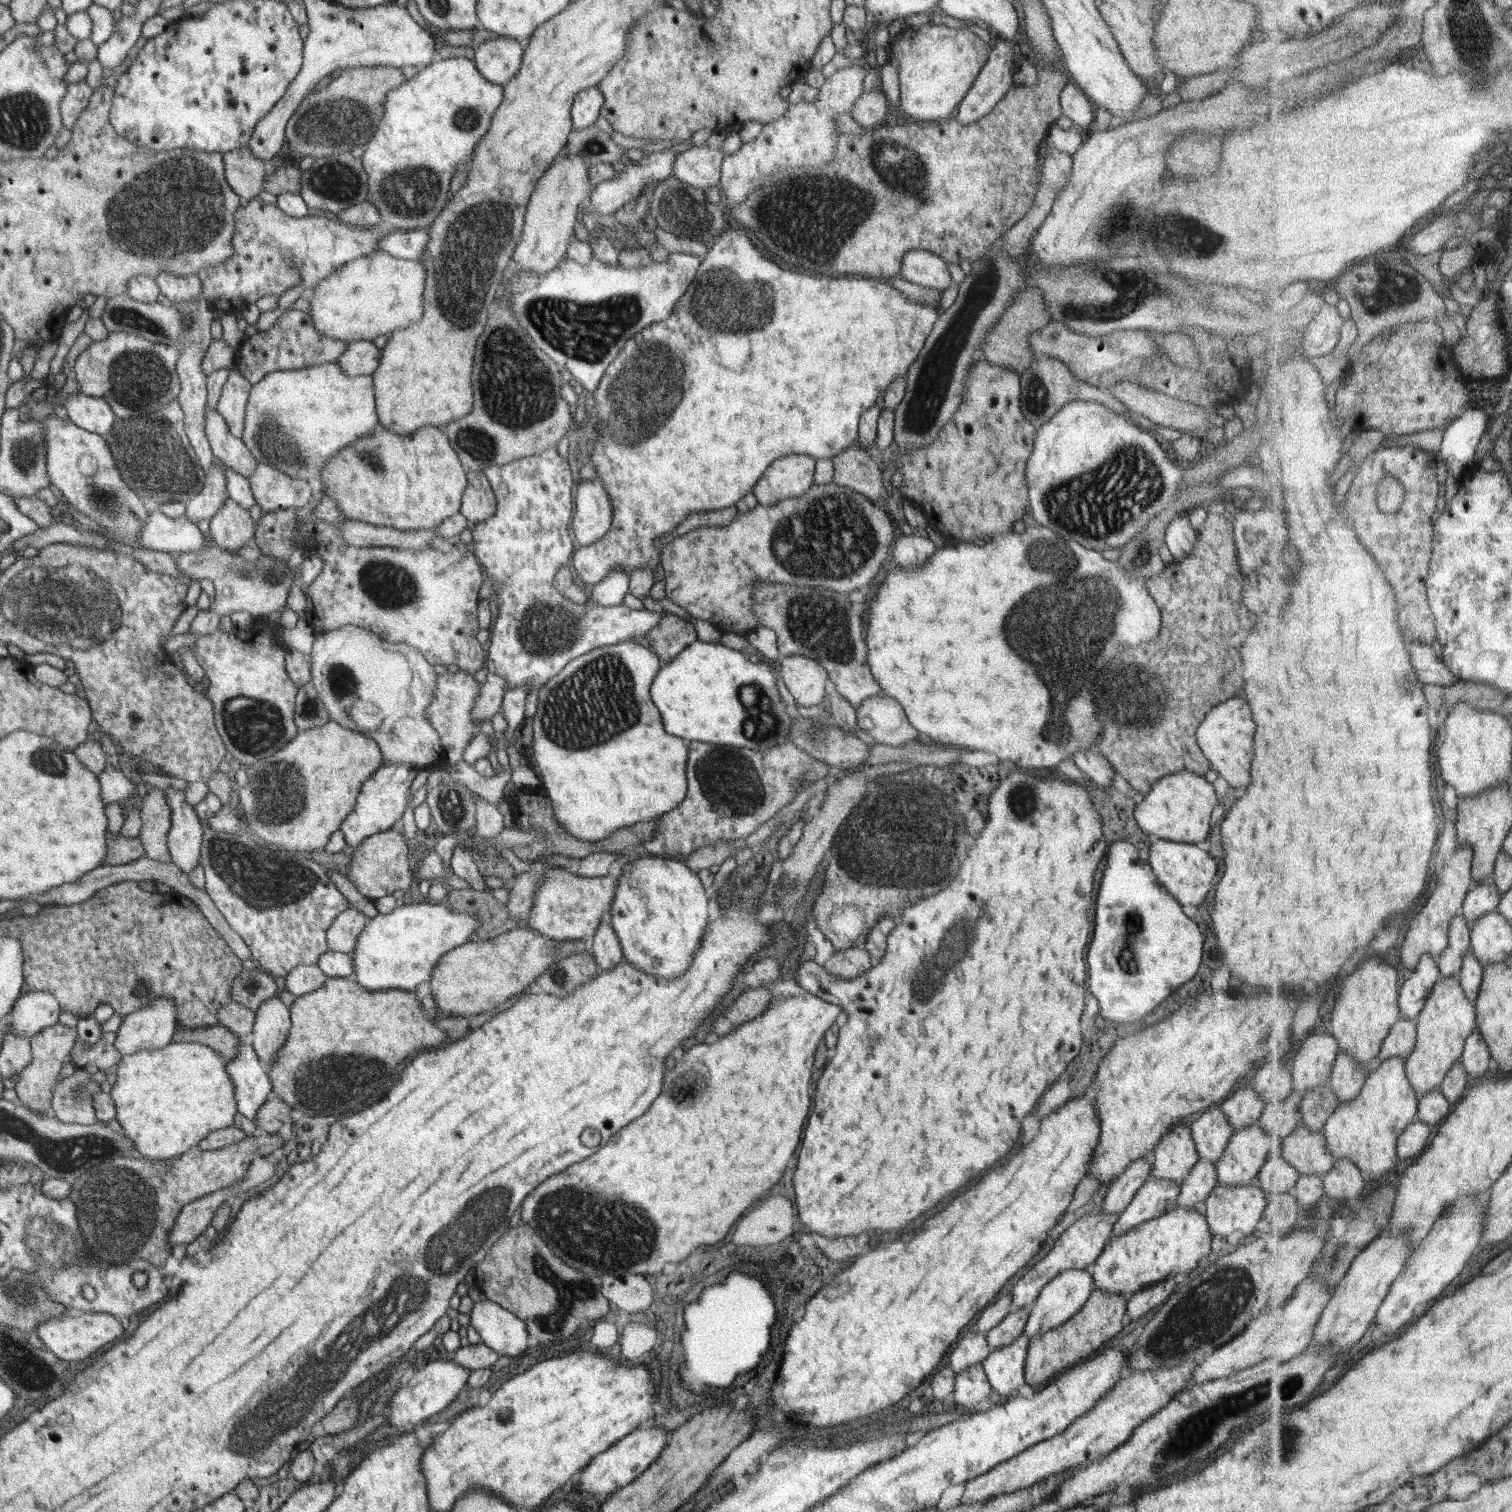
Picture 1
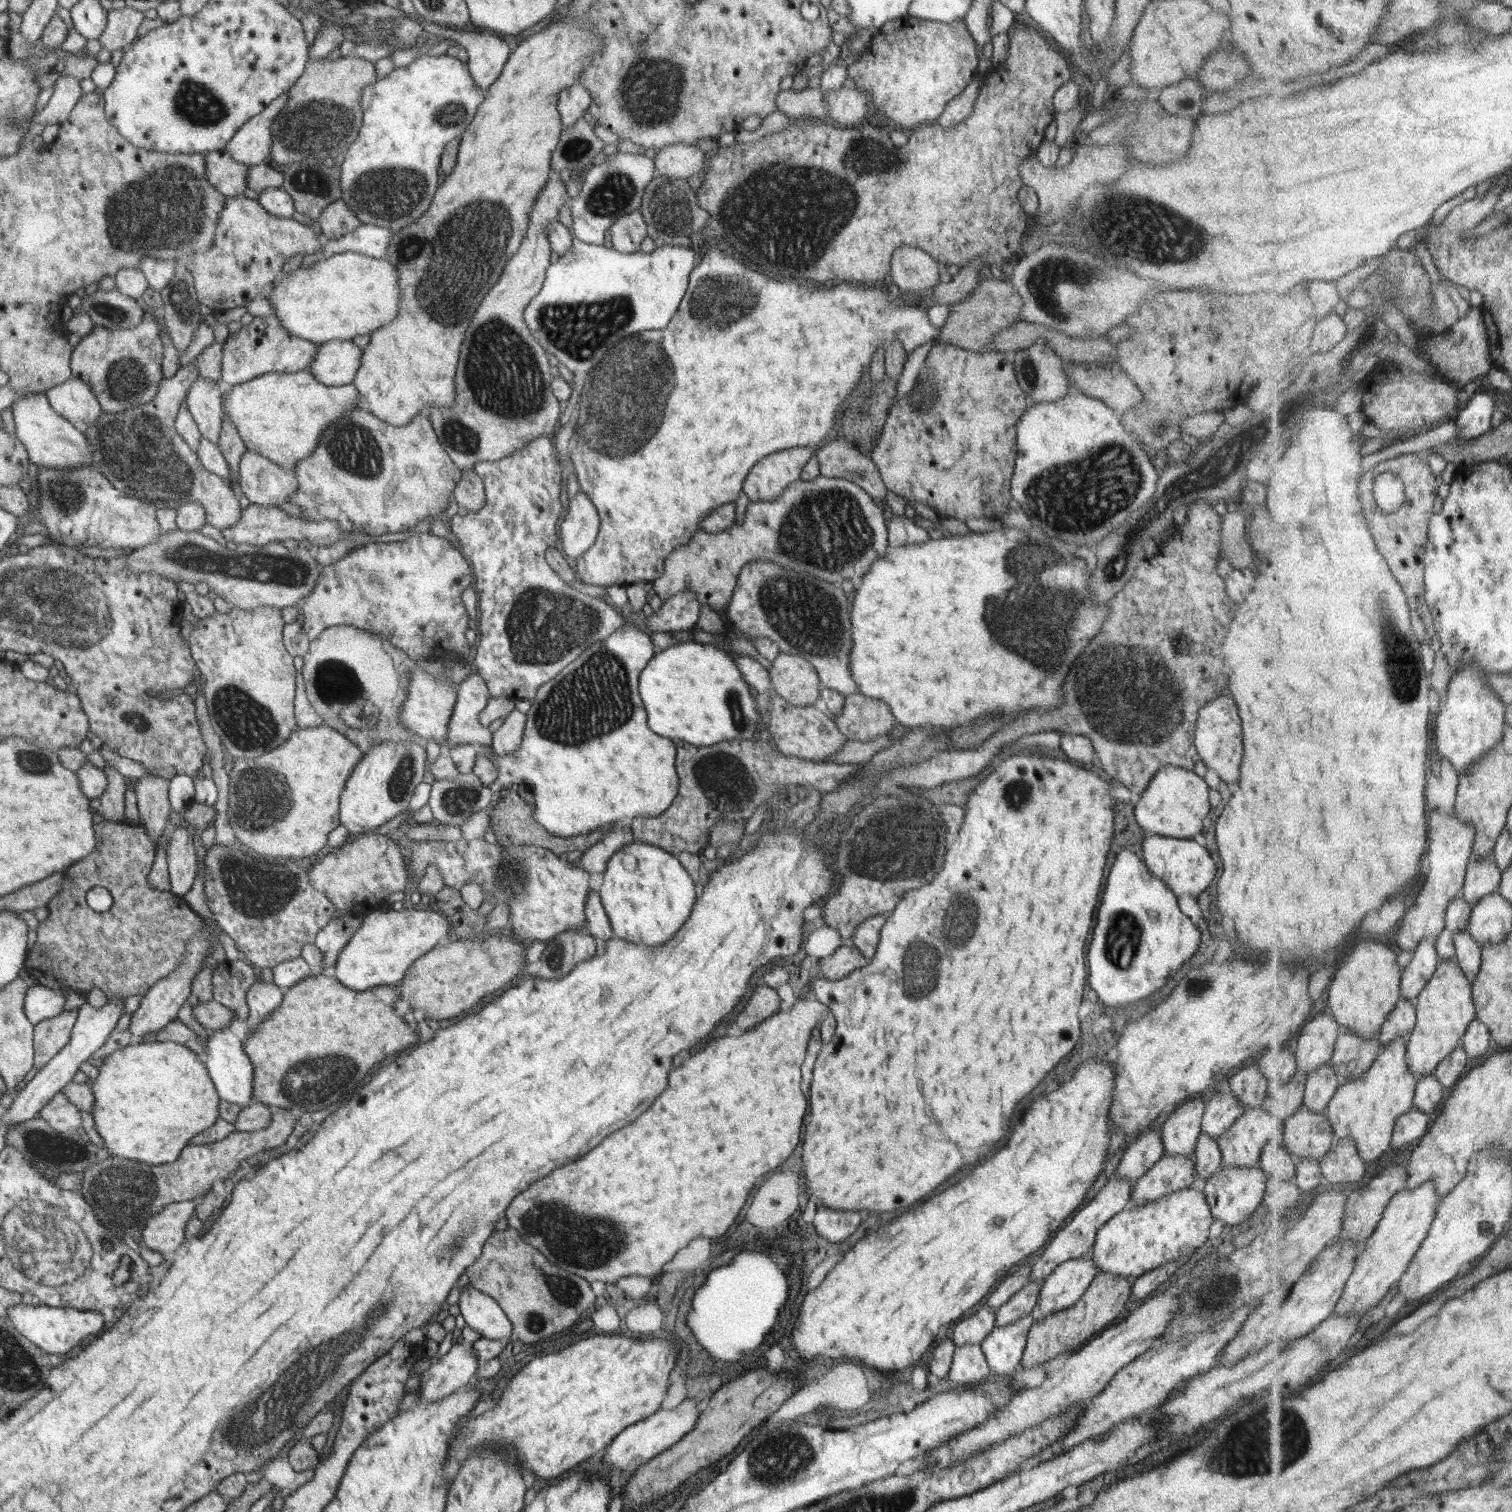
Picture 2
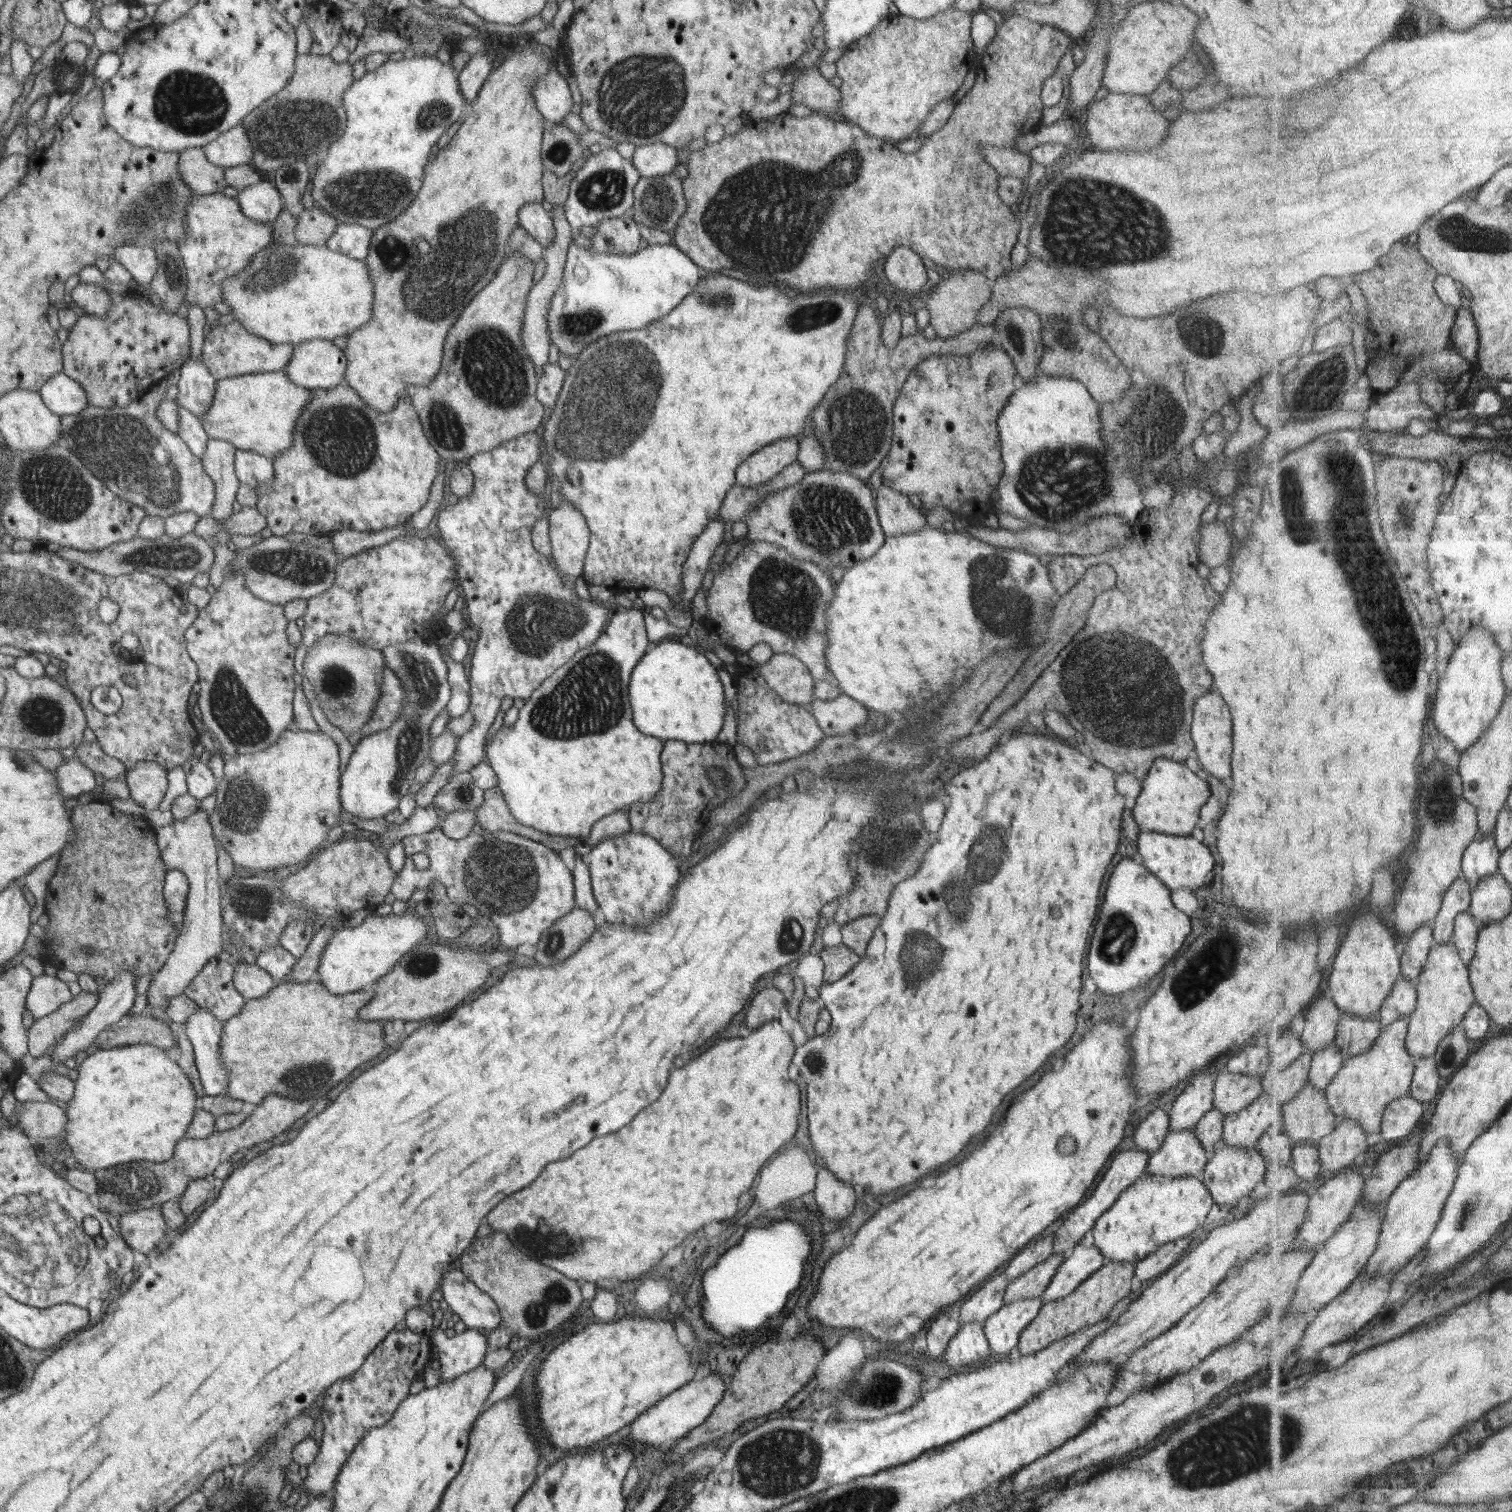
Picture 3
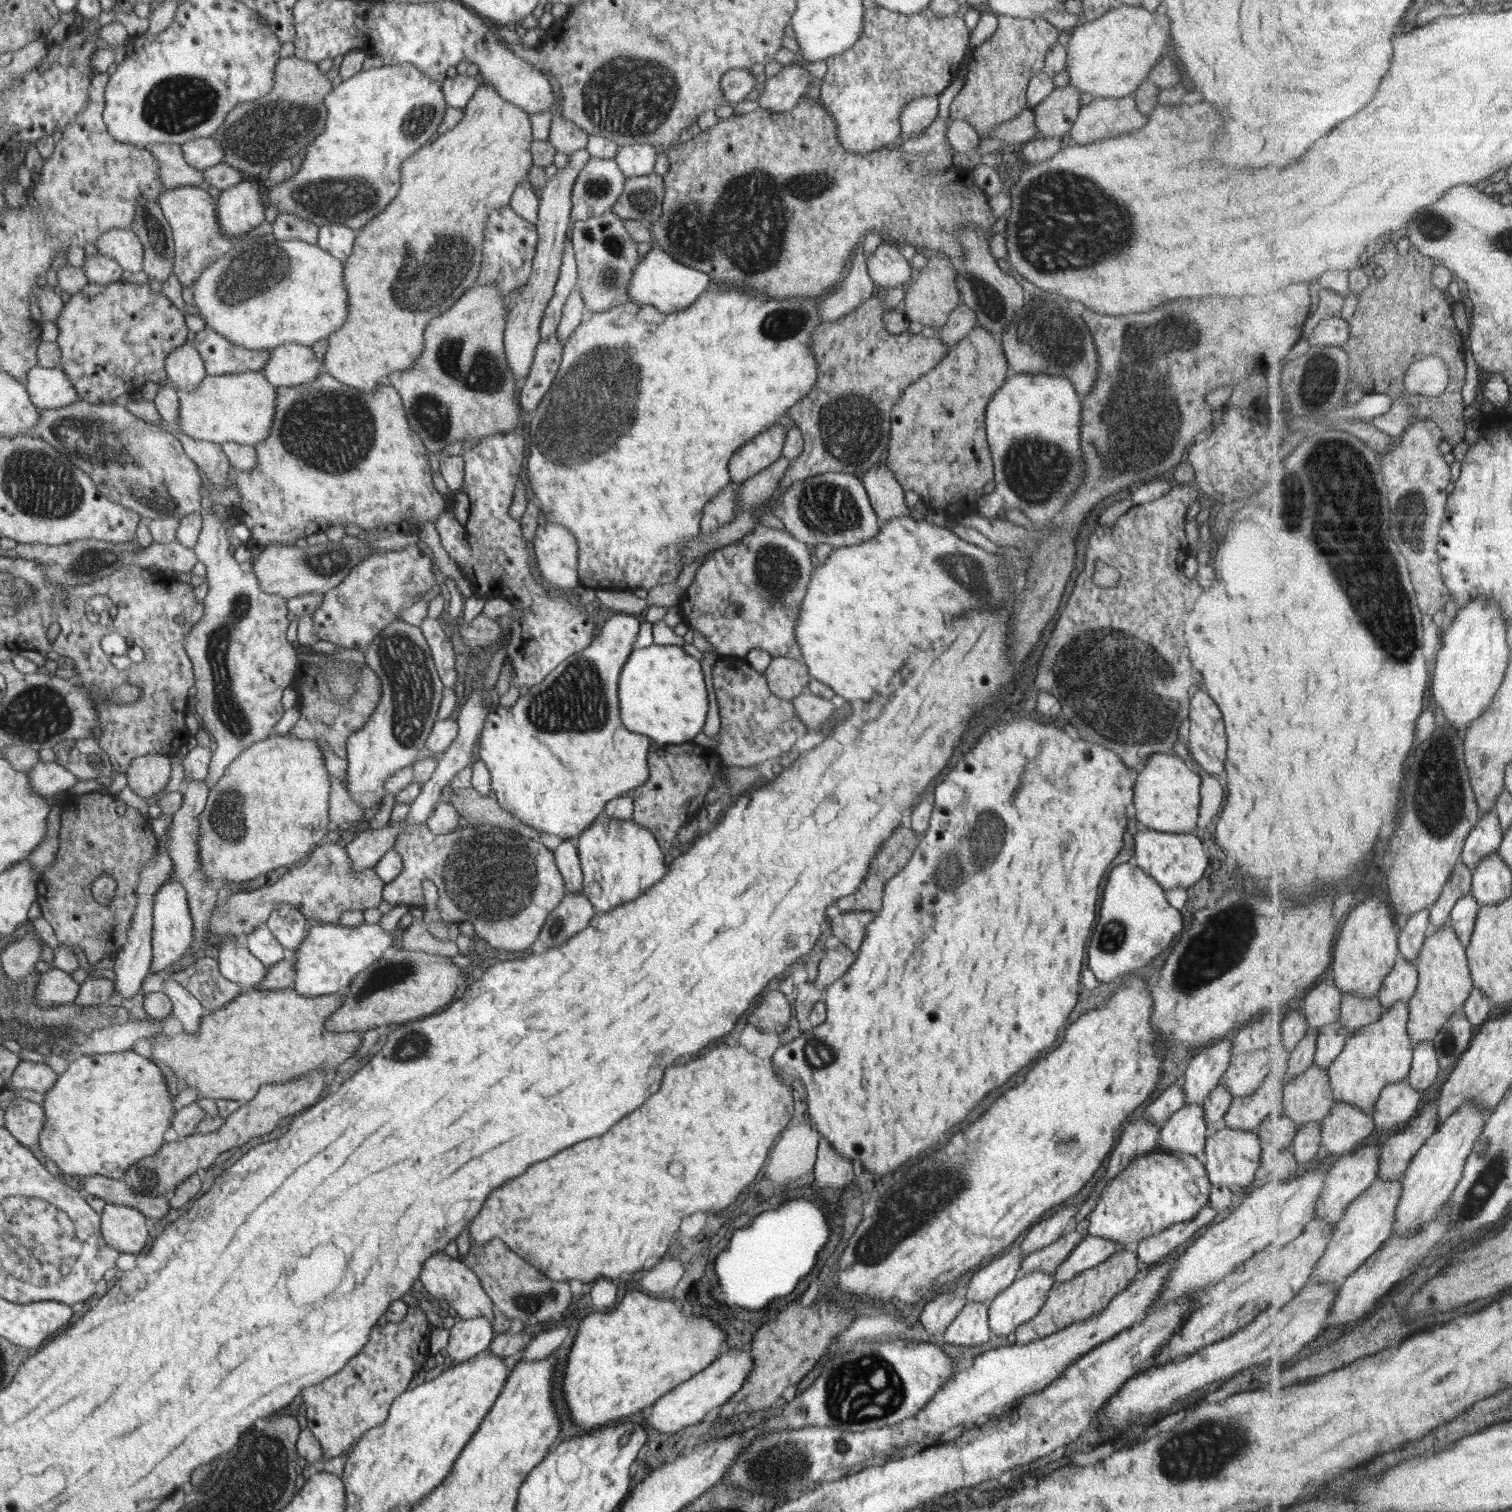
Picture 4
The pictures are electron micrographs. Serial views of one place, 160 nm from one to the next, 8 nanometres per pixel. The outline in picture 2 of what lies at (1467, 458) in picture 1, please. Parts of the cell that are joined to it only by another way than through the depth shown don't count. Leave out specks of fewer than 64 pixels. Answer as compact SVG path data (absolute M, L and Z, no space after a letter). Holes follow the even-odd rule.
M1475 394L1461 410L1457 426L1459 435L1456 438L1463 440L1478 439L1494 429L1496 416L1496 400L1490 394Z

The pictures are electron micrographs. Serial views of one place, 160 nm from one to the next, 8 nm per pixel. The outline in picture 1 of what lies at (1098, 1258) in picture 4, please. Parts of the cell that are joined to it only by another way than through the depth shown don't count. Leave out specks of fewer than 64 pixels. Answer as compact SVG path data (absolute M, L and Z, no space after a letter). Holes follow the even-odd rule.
M1089 1269L1063 1270L1058 1273L1039 1292L1037 1299L1030 1307L1031 1311L1023 1332L1030 1339L1035 1334L1044 1334L1057 1326L1064 1324L1072 1318L1088 1300L1091 1292L1095 1289L1095 1283Z

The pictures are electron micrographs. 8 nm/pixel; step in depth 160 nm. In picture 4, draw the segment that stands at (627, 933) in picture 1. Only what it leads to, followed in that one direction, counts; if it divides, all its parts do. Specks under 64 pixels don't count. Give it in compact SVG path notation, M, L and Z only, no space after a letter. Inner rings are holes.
M604 811L582 834L575 838L583 872L582 894L598 913L606 913L617 906L638 898L667 873L665 850L655 836L631 819L612 818Z

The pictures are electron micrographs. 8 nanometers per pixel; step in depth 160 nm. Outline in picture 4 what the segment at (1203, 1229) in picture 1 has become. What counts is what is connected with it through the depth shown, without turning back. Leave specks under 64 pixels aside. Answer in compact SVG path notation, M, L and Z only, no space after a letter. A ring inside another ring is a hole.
M1156 1149L1137 1156L1120 1174L1114 1176L1112 1181L1106 1183L1095 1208L1087 1217L1090 1221L1089 1234L1117 1242L1122 1249L1134 1249L1143 1238L1160 1234L1178 1222L1192 1220L1205 1204L1209 1204L1210 1187L1205 1166L1191 1154Z

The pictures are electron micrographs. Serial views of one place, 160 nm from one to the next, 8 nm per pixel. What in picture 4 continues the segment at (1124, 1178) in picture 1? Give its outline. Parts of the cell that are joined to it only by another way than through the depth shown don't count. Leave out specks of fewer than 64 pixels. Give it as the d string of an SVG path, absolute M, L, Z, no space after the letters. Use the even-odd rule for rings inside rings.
M1173 1083L1147 1107L1144 1118L1148 1120L1148 1123L1158 1125L1161 1128L1170 1119L1170 1116L1184 1105L1185 1094L1183 1088Z

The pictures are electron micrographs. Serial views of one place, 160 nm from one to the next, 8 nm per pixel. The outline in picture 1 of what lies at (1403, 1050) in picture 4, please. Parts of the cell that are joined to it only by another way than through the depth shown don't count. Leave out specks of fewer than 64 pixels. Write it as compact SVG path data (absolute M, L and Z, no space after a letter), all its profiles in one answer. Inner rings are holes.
M1396 1056L1380 1062L1370 1074L1362 1094L1342 1103L1325 1129L1334 1155L1340 1160L1352 1159L1362 1168L1368 1181L1382 1178L1400 1164L1400 1138L1421 1119L1422 1095L1409 1077L1407 1059L1406 1056Z

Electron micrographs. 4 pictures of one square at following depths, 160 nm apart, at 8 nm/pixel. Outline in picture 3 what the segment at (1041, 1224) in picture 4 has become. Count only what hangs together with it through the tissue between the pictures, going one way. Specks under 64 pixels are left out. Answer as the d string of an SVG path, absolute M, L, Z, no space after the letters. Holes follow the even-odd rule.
M1056 1234L1036 1241L1030 1246L1025 1246L1016 1254L1003 1270L1007 1281L1010 1282L1018 1276L1022 1276L1026 1271L1034 1268L1034 1265L1042 1263L1053 1252L1053 1240Z

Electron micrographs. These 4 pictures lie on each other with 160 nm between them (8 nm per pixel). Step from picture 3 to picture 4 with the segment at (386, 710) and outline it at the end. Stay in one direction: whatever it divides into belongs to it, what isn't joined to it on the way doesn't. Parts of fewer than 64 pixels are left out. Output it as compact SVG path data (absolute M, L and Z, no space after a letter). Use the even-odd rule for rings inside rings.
M301 646L299 663L302 667L299 670L301 675L292 683L298 691L297 708L300 712L300 720L297 725L288 732L291 737L301 739L312 739L320 742L326 739L329 744L329 750L337 754L340 758L347 758L347 740L357 730L363 728L371 720L379 706L380 698L383 697L383 686L380 684L380 678L374 670L368 667L356 669L354 676L359 678L357 691L352 693L352 697L344 703L336 701L335 694L332 693L329 682L329 676L324 676L324 668L328 662L332 662L328 654L318 654L307 646Z

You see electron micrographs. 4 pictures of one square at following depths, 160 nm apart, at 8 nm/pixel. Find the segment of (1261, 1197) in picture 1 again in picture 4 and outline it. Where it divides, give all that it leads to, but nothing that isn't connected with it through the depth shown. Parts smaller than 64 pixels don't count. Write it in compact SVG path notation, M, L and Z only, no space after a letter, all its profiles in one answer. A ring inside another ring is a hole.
M1229 1127L1221 1128L1209 1133L1205 1146L1205 1166L1211 1185L1226 1191L1238 1191L1254 1183L1261 1178L1261 1141L1255 1132L1234 1130Z

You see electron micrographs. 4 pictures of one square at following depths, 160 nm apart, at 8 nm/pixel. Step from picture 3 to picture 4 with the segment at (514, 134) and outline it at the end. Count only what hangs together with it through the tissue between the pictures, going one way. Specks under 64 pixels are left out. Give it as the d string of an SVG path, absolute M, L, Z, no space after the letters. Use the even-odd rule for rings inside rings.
M483 85L476 89L474 96L466 103L463 118L458 124L454 125L452 130L444 132L436 141L424 146L424 150L418 149L410 159L404 162L404 170L400 170L403 178L395 201L372 219L368 225L358 230L352 254L344 260L343 282L346 283L348 290L348 303L350 304L351 312L339 330L327 338L329 345L324 355L326 372L348 386L364 390L365 393L372 393L380 384L385 383L389 374L408 370L415 364L416 359L424 352L425 338L423 336L427 326L431 324L431 320L444 314L462 295L472 288L473 282L479 276L483 259L481 247L485 239L484 229L486 229L488 214L493 210L498 210L503 205L508 205L510 199L512 199L512 193L516 190L516 185L522 183L522 181L529 181L528 173L534 166L532 154L530 154L531 144L534 140L528 113L519 106L500 97L492 85Z

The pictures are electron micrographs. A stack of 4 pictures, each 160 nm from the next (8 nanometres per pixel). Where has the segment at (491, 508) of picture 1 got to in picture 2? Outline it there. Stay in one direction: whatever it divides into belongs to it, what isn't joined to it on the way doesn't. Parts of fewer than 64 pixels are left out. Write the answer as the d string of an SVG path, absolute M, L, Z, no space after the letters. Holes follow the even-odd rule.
M462 469L462 478L456 483L453 496L462 508L480 510L486 502L485 488L482 479L472 469Z

